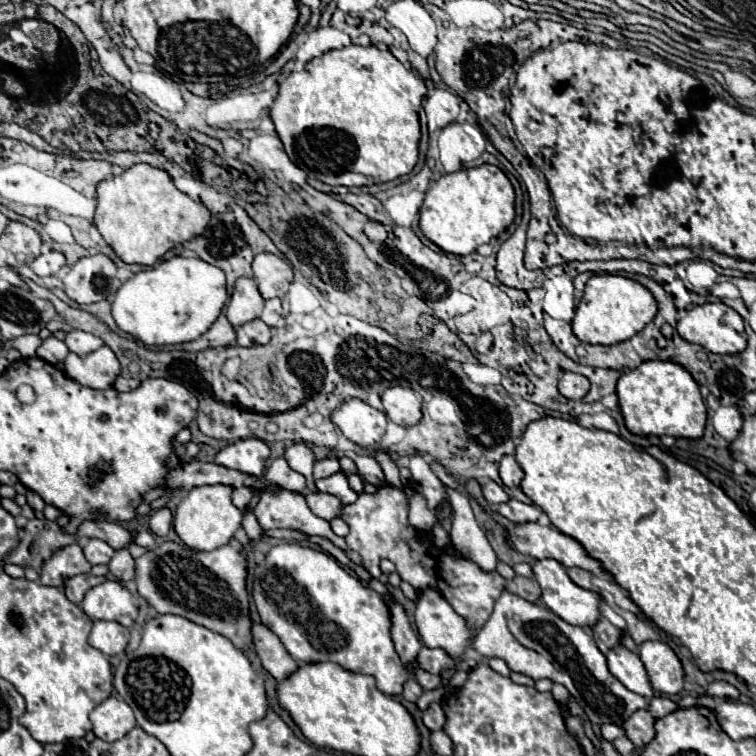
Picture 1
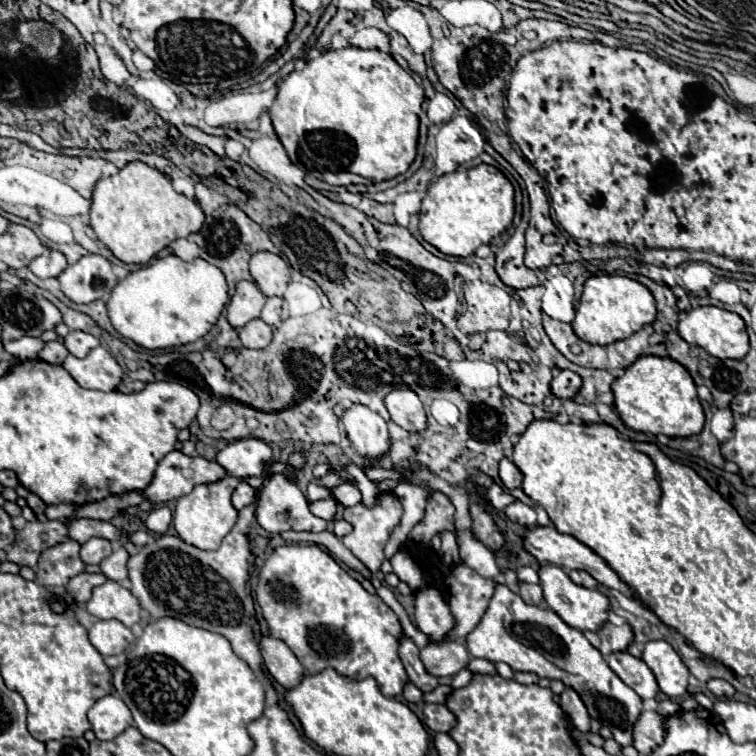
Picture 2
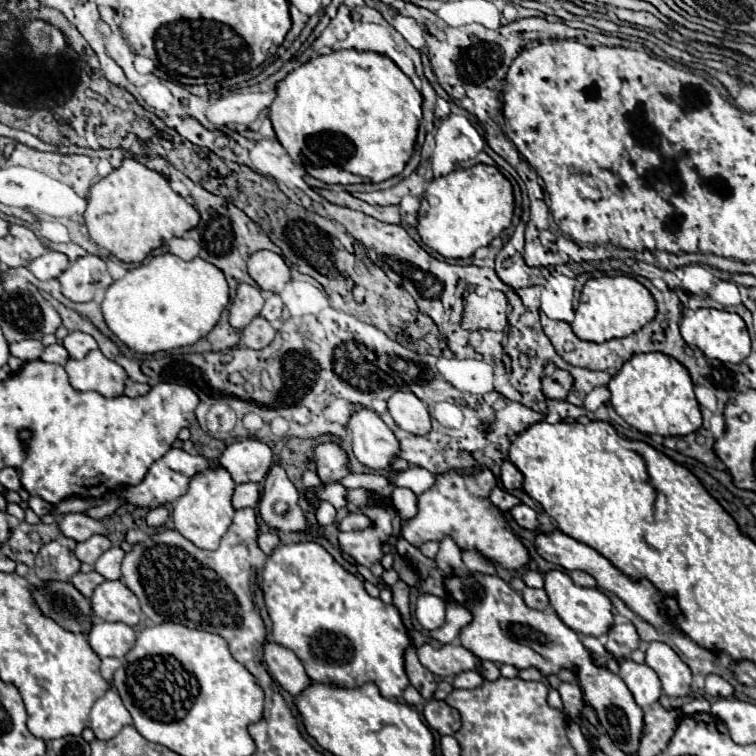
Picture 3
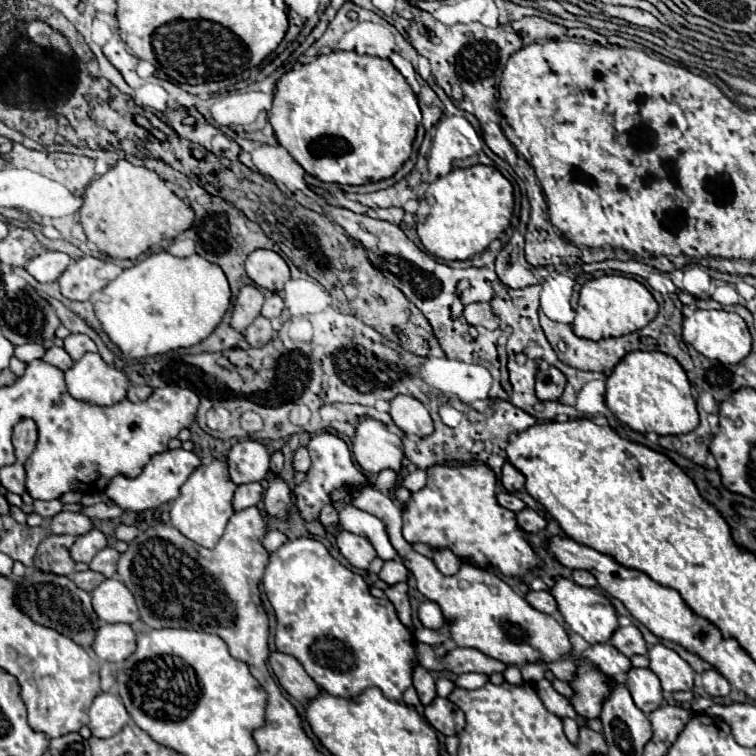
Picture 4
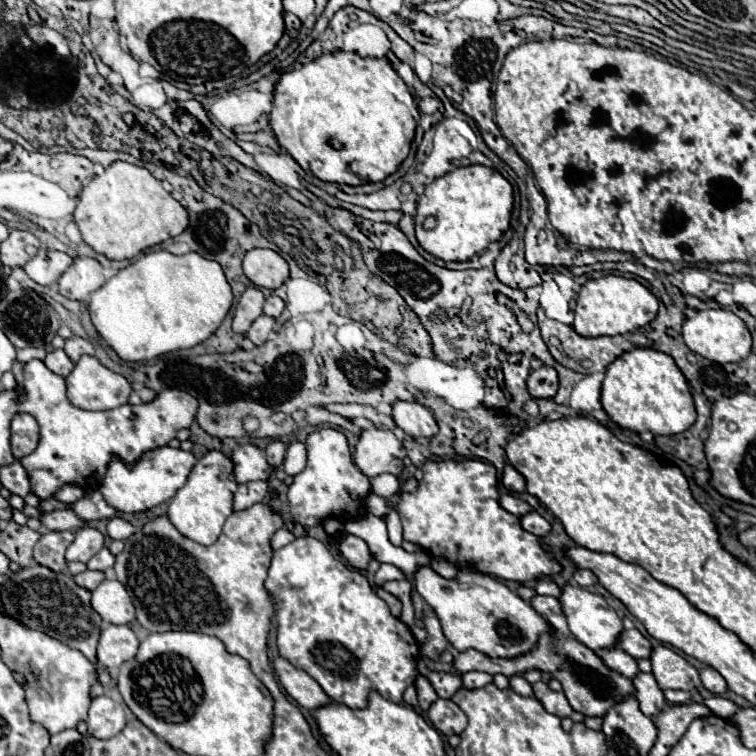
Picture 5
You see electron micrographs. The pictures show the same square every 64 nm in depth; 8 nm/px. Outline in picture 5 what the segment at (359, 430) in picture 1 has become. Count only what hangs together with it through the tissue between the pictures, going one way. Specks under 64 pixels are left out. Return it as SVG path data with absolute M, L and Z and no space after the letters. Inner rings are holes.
M366 428L366 430L362 430L362 434L358 438L358 444L354 448L354 462L362 472L366 470L368 478L372 478L376 474L382 474L382 472L390 472L390 474L400 476L400 472L404 468L404 464L402 464L404 458L406 458L406 450L402 448L402 442L390 430L384 430L384 428Z

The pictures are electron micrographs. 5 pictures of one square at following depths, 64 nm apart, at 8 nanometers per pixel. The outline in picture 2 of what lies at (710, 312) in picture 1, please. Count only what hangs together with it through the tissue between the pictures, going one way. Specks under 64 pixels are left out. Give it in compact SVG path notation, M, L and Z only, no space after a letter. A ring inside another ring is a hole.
M700 306L700 308L694 308L690 312L686 312L682 318L680 318L680 324L678 324L678 332L680 336L688 342L688 344L694 344L694 346L700 346L704 348L708 354L720 358L720 360L726 360L726 358L732 358L732 360L740 360L748 354L750 350L750 344L748 344L748 334L746 334L746 324L744 320L726 310L726 308L718 308L718 306Z

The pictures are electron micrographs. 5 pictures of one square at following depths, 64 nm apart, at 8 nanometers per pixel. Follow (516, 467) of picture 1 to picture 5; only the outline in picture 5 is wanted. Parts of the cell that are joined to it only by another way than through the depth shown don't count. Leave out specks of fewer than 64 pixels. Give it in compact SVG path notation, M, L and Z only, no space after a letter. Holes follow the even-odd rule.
M506 464L504 468L504 476L502 476L502 484L508 492L522 492L526 488L526 480L524 476L510 464Z

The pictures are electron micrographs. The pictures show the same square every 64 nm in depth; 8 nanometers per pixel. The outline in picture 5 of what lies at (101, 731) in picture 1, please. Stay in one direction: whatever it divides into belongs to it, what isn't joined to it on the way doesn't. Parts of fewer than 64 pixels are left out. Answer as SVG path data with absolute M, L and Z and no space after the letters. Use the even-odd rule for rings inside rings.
M98 696L90 704L86 724L88 724L88 734L90 736L112 738L126 724L126 710L120 702L112 700L108 696Z

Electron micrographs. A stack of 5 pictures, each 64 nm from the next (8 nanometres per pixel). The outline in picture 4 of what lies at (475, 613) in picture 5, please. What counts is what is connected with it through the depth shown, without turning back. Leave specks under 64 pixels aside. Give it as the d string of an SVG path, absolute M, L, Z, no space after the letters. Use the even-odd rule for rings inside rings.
M356 488L352 490L352 504L360 510L366 510L378 516L388 530L390 542L400 554L404 566L414 574L418 590L428 598L440 604L444 618L452 620L450 632L458 646L476 648L486 656L500 660L504 664L524 666L528 662L556 662L572 652L572 642L564 626L560 626L550 614L534 610L524 596L516 594L500 576L490 570L464 564L458 574L442 574L434 562L412 550L402 536L402 510L392 502L390 496L374 488Z

